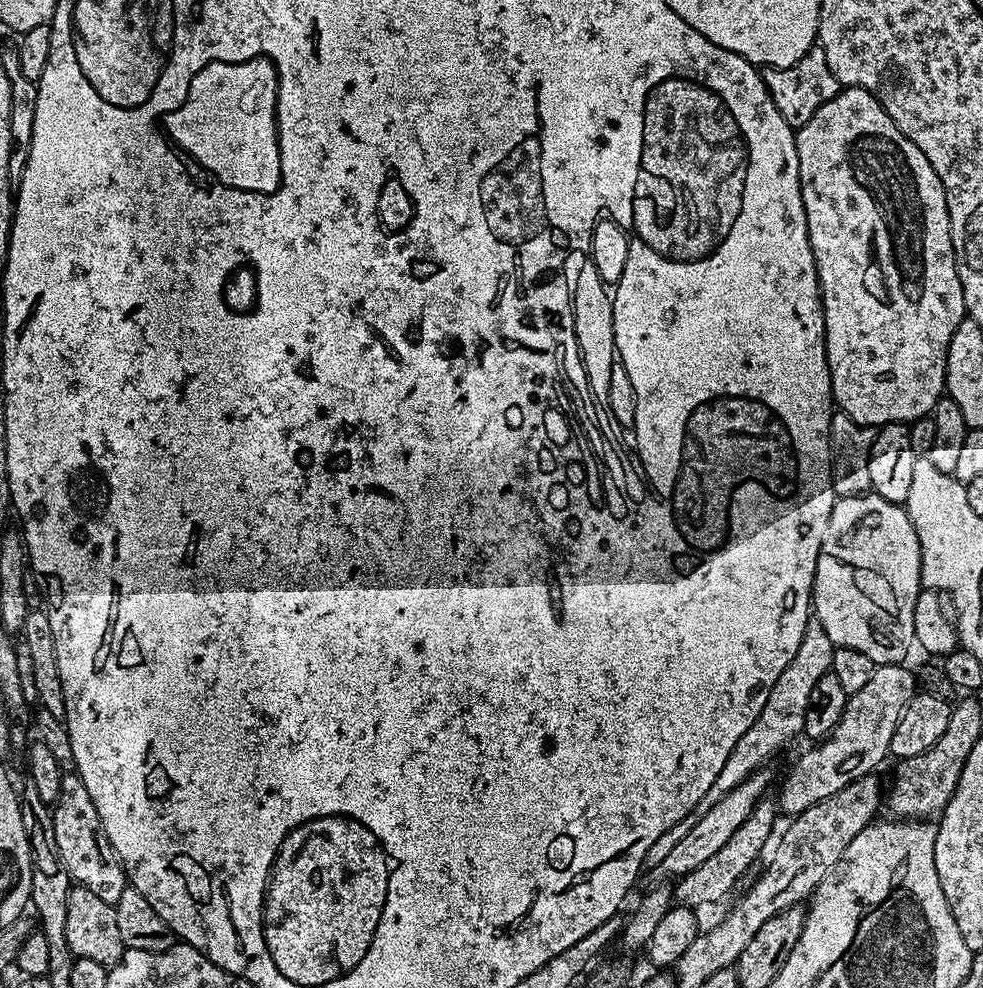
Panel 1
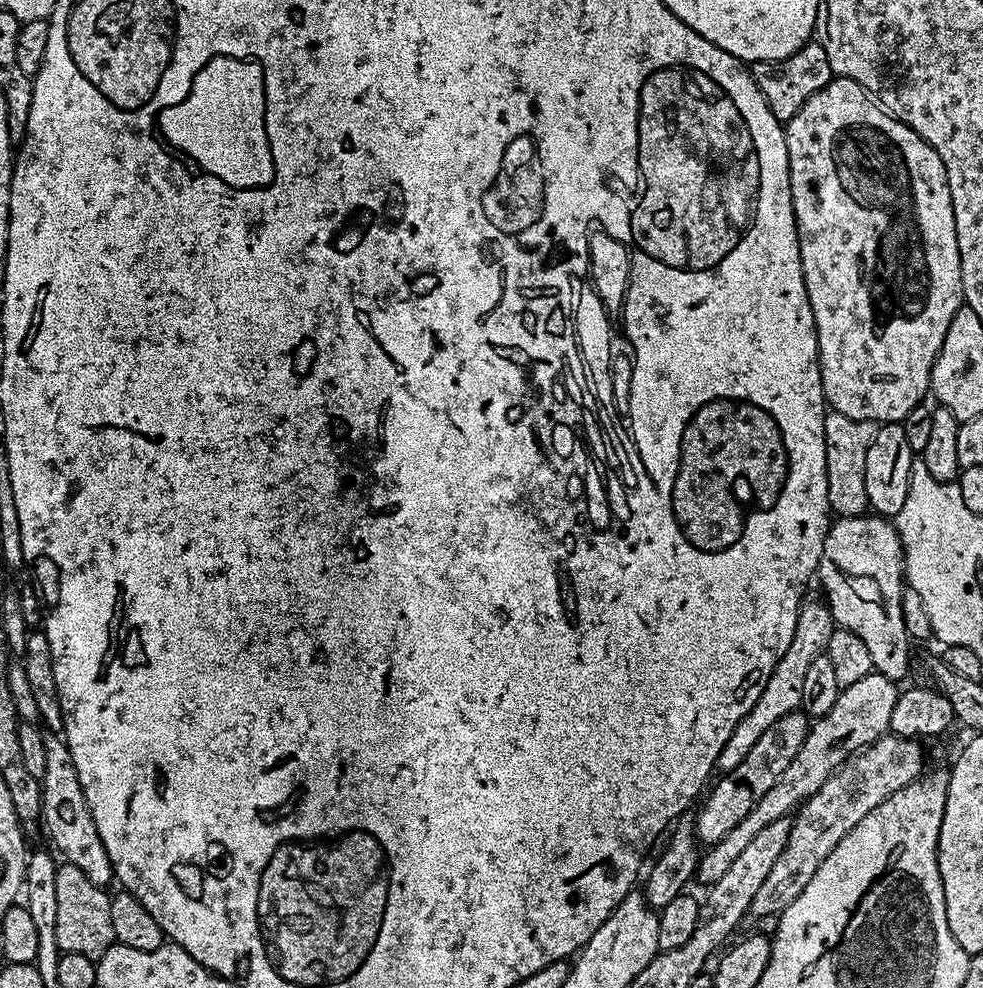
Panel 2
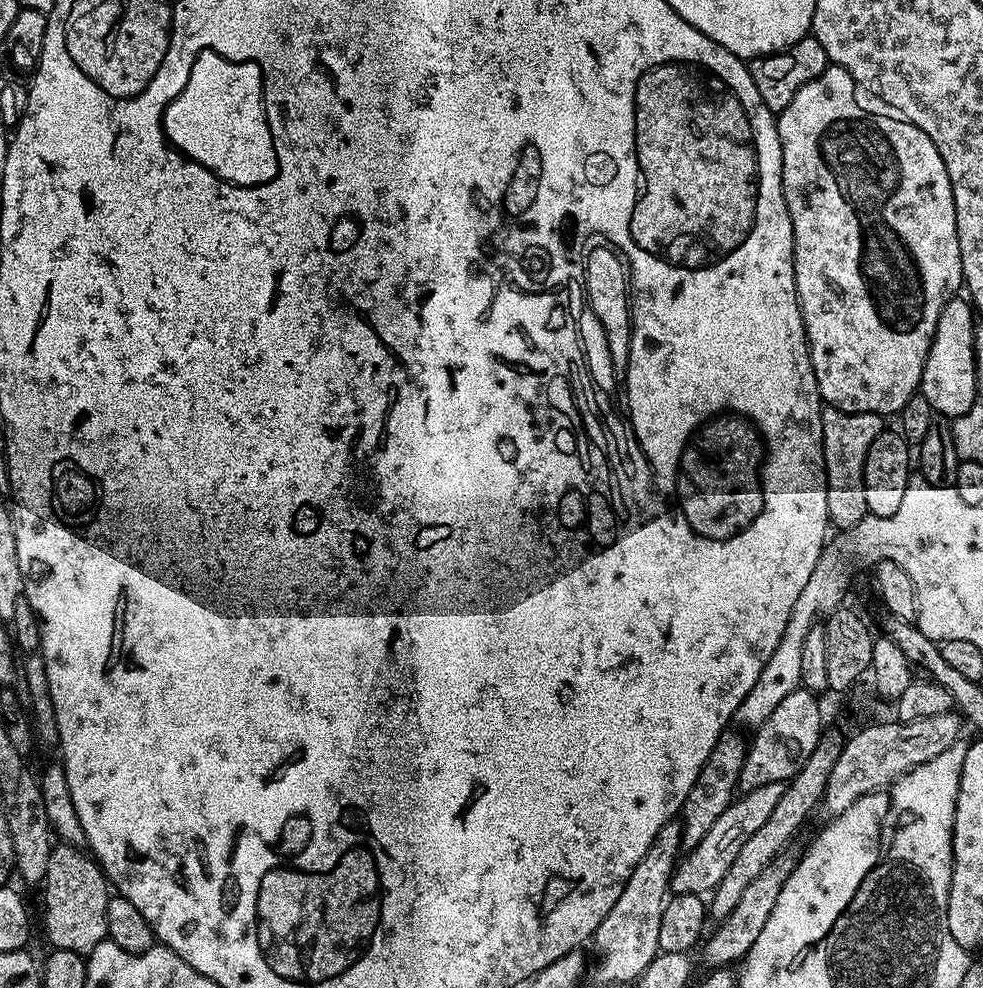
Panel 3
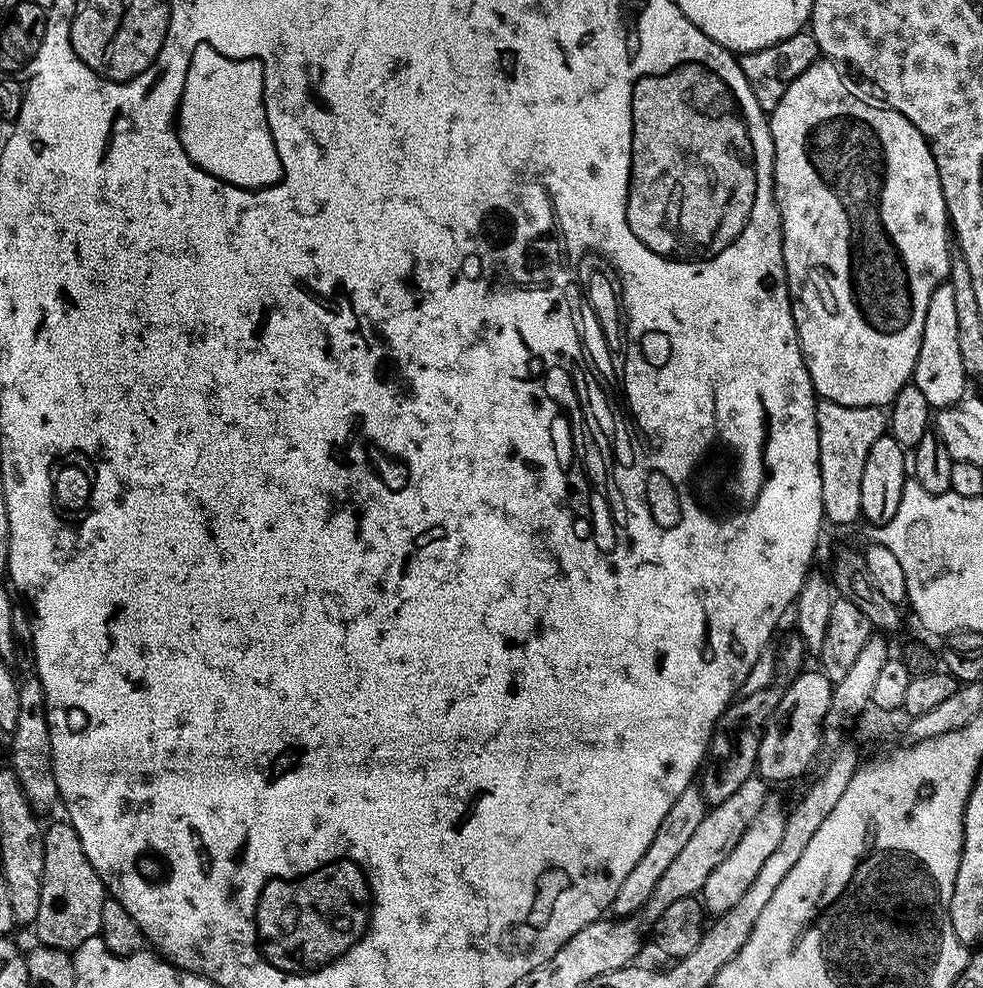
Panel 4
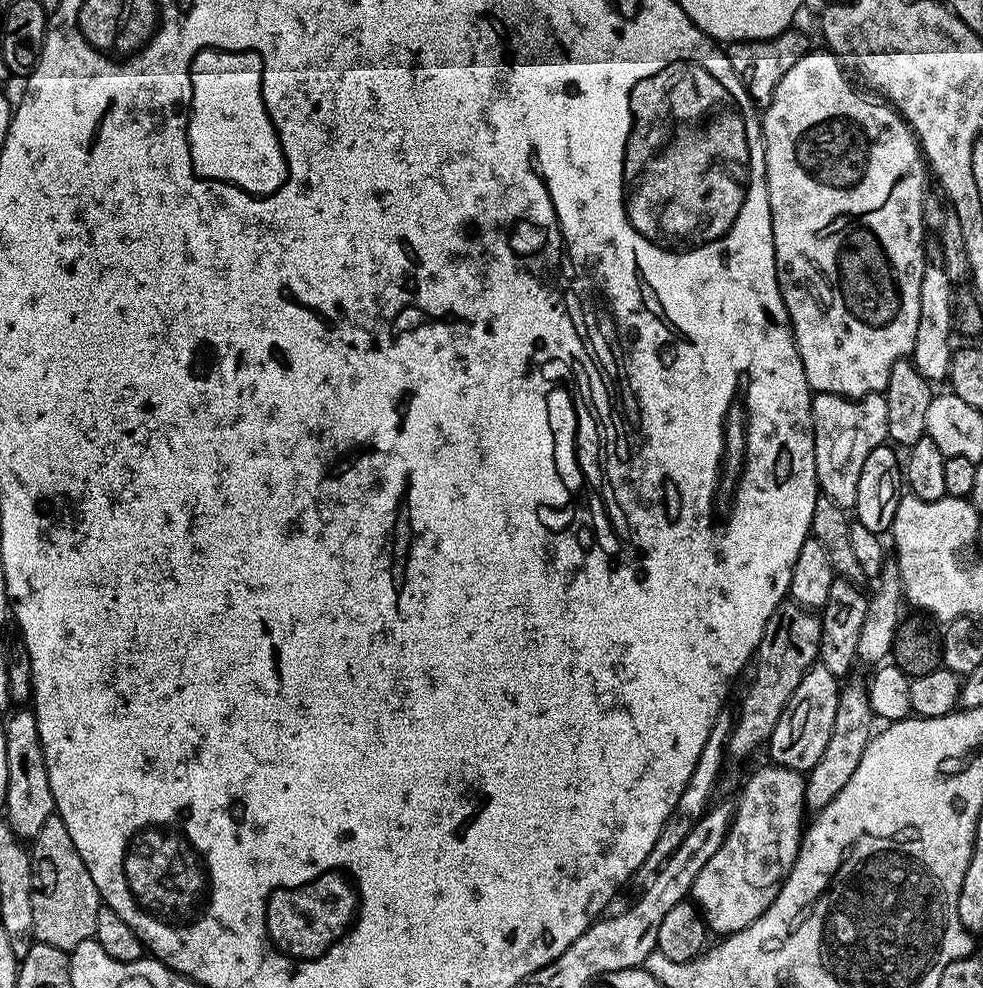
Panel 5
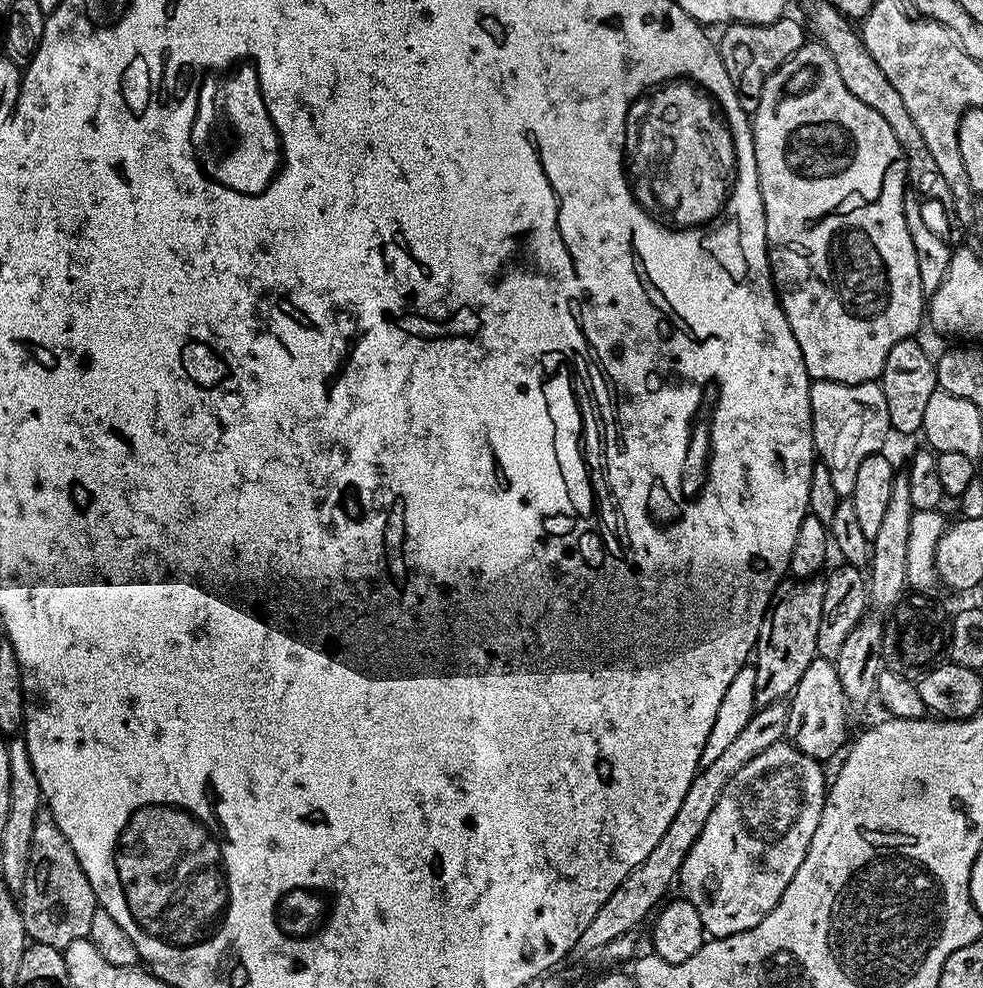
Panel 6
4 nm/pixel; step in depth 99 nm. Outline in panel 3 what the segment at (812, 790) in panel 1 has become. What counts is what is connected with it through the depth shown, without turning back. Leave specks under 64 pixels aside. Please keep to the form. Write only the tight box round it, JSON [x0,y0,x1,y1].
[671,782,784,897]

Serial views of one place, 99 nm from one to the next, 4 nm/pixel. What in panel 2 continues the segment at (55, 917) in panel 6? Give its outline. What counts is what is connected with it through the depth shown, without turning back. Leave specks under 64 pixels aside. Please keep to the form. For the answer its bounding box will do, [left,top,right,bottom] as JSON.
[54,862,116,962]

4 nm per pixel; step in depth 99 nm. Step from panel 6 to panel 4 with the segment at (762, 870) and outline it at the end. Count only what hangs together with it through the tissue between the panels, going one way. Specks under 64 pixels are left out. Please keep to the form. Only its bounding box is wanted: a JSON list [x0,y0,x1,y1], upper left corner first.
[702,794,787,918]

